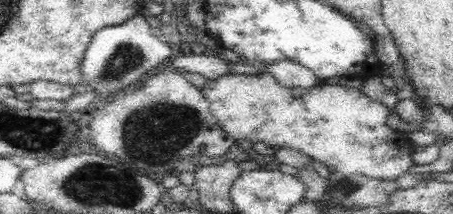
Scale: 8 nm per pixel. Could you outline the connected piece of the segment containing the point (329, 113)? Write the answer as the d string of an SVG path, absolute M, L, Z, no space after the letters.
M267 71L255 75L231 74L219 79L208 80L202 89L210 101L211 114L235 138L247 139L251 143L262 142L275 150L290 148L306 153L326 166L335 167L341 174L362 173L365 176L380 180L392 180L399 174L407 172L414 164L411 159L413 143L408 134L391 129L386 119L390 111L379 101L371 99L361 90L360 83L356 86L342 87L337 85L317 85L308 89L306 94L296 97L292 89L283 87Z

